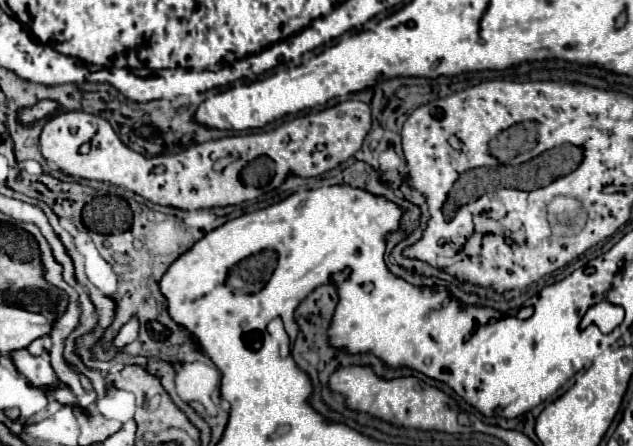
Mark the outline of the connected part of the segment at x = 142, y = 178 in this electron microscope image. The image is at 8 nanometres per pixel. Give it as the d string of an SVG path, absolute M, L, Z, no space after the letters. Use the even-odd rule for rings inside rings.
M346 100L316 114L298 116L270 132L208 140L202 144L194 144L178 154L146 158L128 148L112 130L106 118L84 110L70 110L54 114L46 120L40 134L40 150L48 162L58 164L60 170L70 176L108 180L116 186L124 186L144 196L154 204L174 206L180 210L196 210L230 206L256 198L256 186L246 186L240 172L250 160L262 154L270 156L276 162L276 178L270 188L280 186L288 172L302 178L324 174L354 156L371 127L370 106L360 100ZM82 146L88 146L88 150L82 150Z

